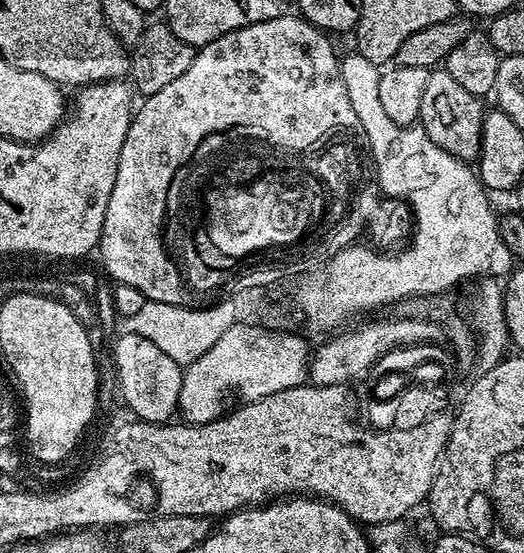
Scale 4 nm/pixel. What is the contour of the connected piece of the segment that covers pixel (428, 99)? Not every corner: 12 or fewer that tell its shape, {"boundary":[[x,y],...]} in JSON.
{"boundary":[[430,69],[419,125],[451,156],[481,152],[486,107]]}

